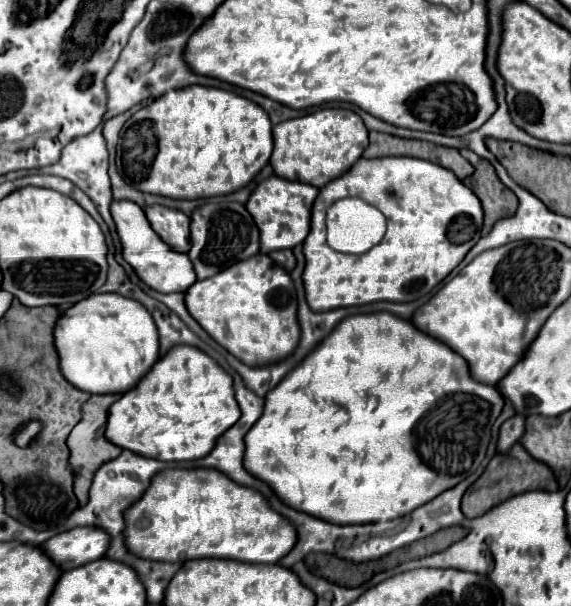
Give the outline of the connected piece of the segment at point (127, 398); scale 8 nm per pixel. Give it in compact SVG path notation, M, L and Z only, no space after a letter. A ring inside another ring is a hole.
M177 345L159 357L135 387L113 403L109 409L105 437L117 447L129 449L143 457L153 457L159 461L193 461L205 457L215 447L219 435L237 423L239 415L241 411L235 401L231 377L201 349Z

